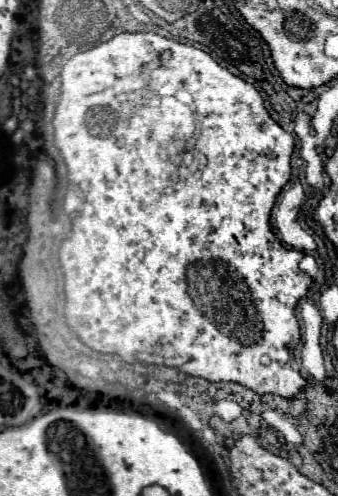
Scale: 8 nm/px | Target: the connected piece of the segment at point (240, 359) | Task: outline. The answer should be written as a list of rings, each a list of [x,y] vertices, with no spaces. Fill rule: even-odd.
[[[137,32],[137,34],[119,34],[115,38],[111,38],[109,42],[103,42],[99,44],[97,48],[91,48],[87,52],[79,52],[75,54],[73,58],[69,58],[63,66],[63,72],[61,72],[61,80],[63,80],[63,86],[61,86],[61,98],[59,98],[59,104],[57,104],[57,112],[55,112],[55,118],[53,118],[53,126],[55,126],[55,140],[57,140],[57,146],[63,154],[63,160],[67,164],[67,172],[69,172],[69,186],[67,186],[67,196],[65,196],[65,212],[67,216],[71,218],[71,236],[65,238],[65,242],[61,244],[61,250],[59,250],[59,262],[61,262],[61,268],[63,268],[63,274],[65,274],[65,298],[67,298],[67,306],[65,306],[65,316],[67,316],[67,322],[71,326],[71,330],[79,336],[79,340],[89,346],[91,350],[95,352],[113,352],[113,354],[119,354],[123,360],[127,362],[143,362],[143,364],[163,364],[163,366],[171,366],[171,368],[177,368],[179,372],[183,372],[184,375],[188,376],[199,376],[199,378],[205,378],[205,380],[211,380],[211,382],[237,382],[241,386],[247,386],[251,390],[255,390],[257,394],[279,394],[283,398],[293,398],[297,396],[303,386],[305,386],[305,380],[301,378],[299,372],[295,372],[291,368],[291,350],[287,348],[287,344],[291,346],[297,346],[299,340],[301,340],[301,330],[299,330],[299,322],[295,318],[295,306],[297,302],[307,294],[309,286],[311,286],[311,278],[307,274],[299,274],[297,270],[297,264],[299,260],[303,258],[303,252],[299,250],[293,250],[293,248],[285,248],[273,232],[269,232],[269,214],[271,214],[271,208],[275,204],[275,198],[279,194],[279,190],[285,186],[285,182],[289,180],[289,174],[291,174],[291,168],[289,168],[289,158],[291,158],[291,152],[293,152],[293,136],[287,134],[265,110],[263,106],[263,98],[259,96],[259,92],[255,90],[253,84],[245,82],[243,78],[239,76],[233,76],[229,70],[221,68],[207,52],[195,48],[195,46],[187,46],[187,44],[179,44],[175,40],[169,40],[165,36],[159,36],[155,32]]]

